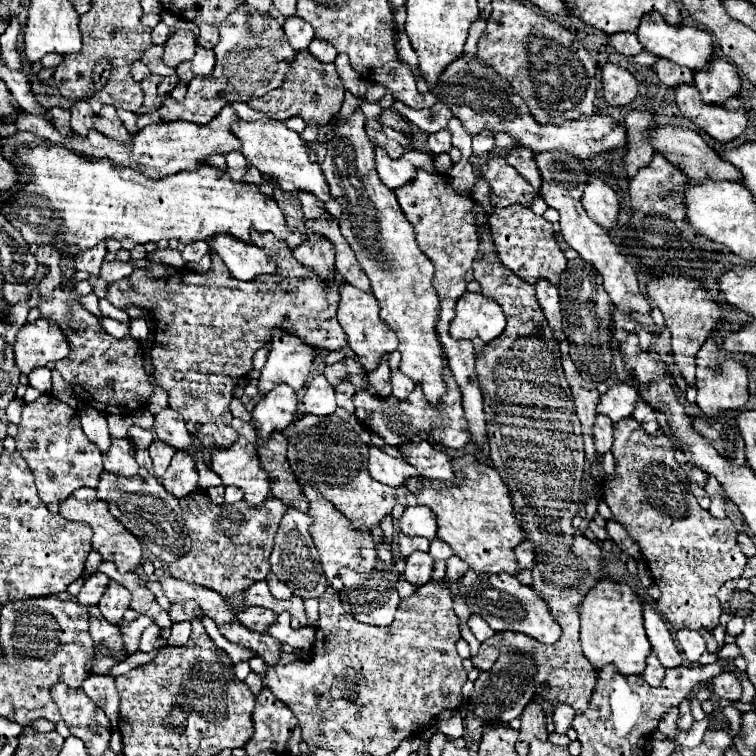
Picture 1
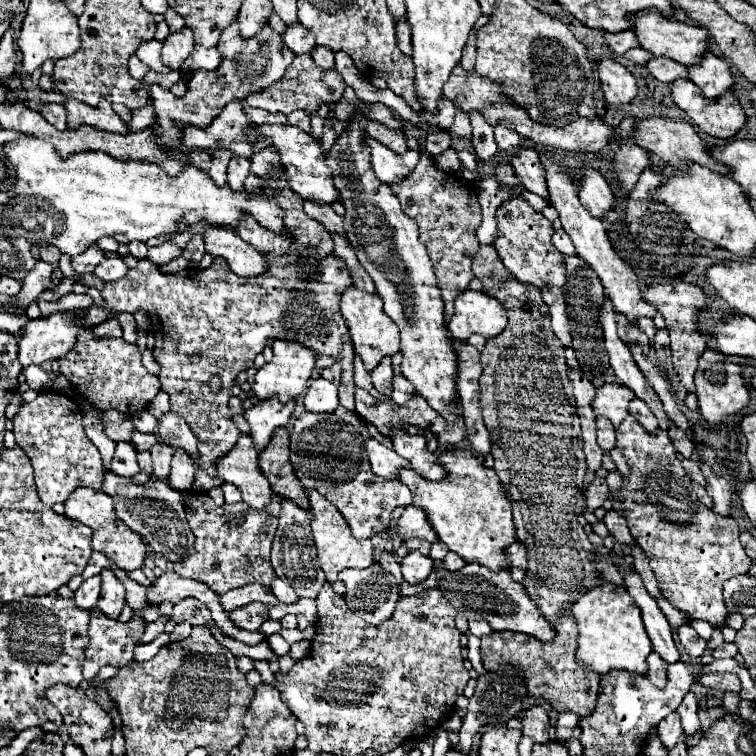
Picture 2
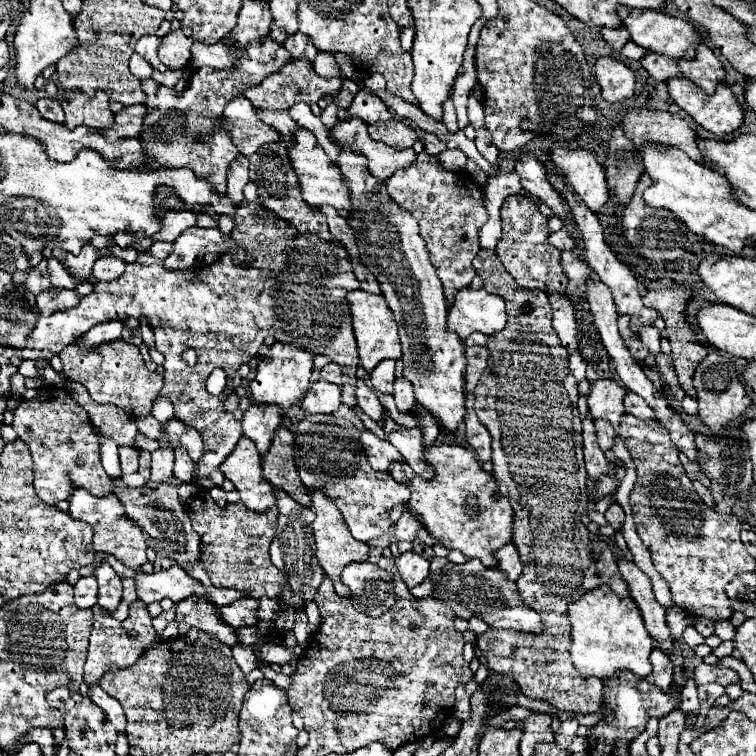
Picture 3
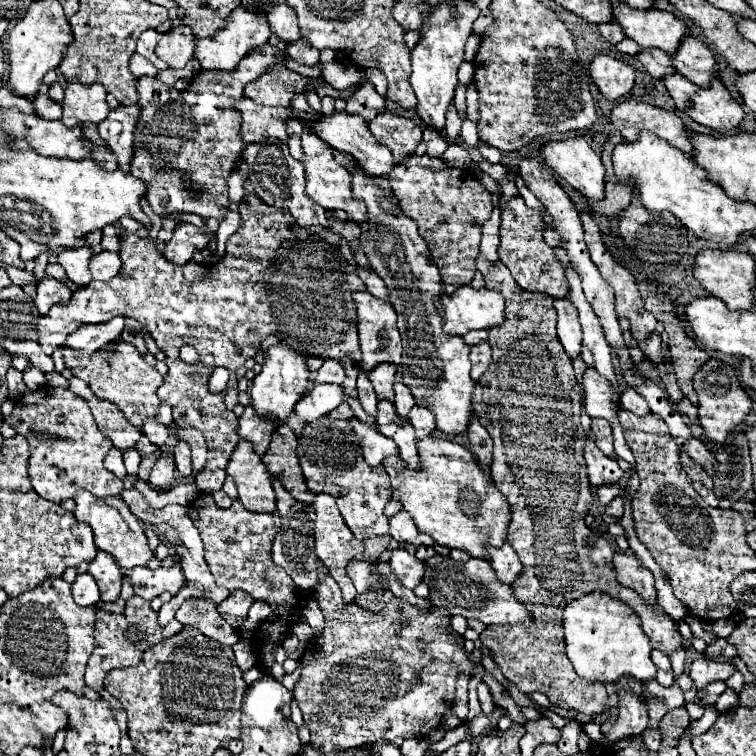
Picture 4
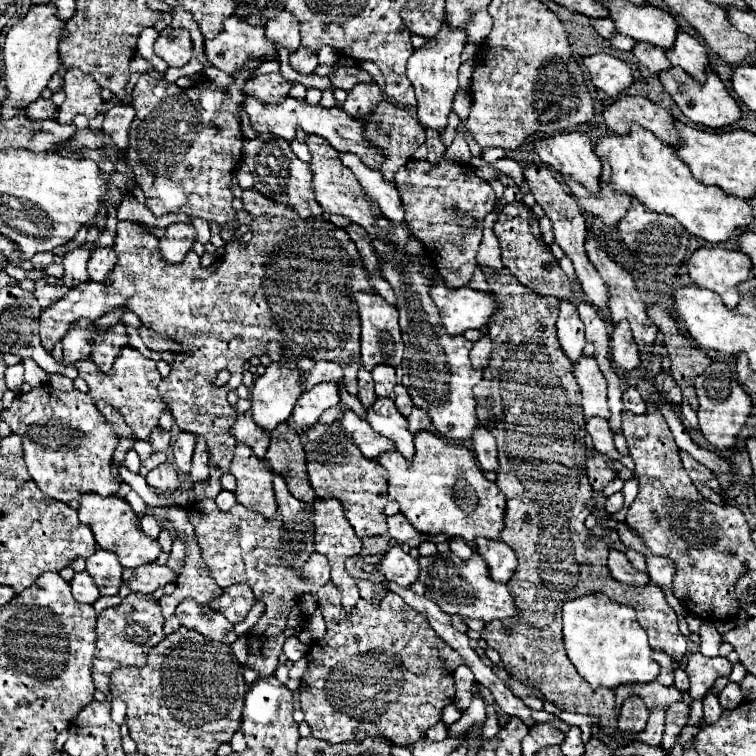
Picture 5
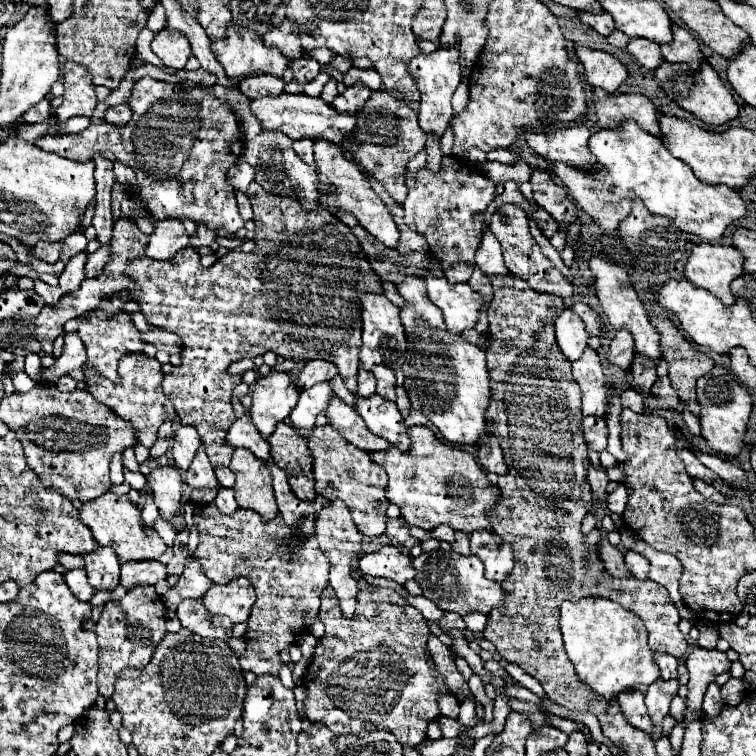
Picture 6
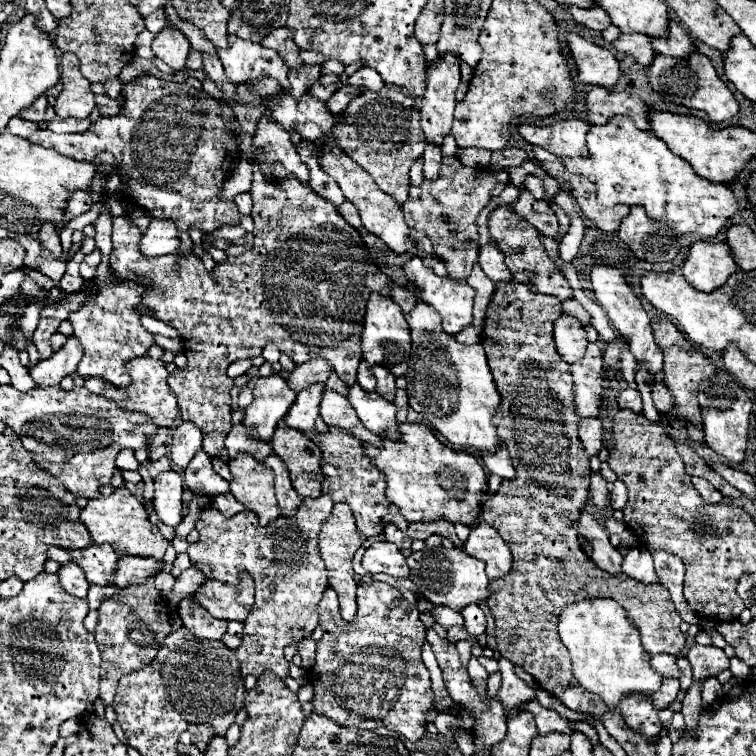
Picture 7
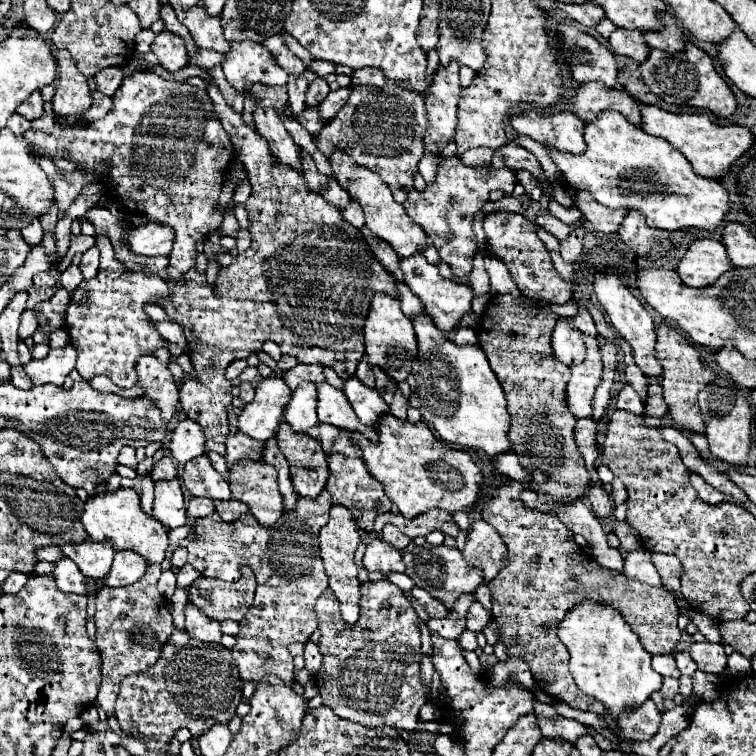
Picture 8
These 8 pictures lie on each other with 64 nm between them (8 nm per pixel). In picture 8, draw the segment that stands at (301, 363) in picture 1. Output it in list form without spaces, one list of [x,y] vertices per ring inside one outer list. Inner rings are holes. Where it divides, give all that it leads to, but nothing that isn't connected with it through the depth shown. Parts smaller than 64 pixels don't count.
[[[270,376],[260,380],[254,400],[246,404],[246,408],[238,416],[238,430],[254,440],[266,442],[270,436],[276,434],[290,396],[292,390],[284,384],[282,378]]]

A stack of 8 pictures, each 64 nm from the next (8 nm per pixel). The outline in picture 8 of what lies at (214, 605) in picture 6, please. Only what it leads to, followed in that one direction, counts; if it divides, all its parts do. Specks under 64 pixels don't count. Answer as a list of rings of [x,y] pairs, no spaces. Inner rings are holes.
[[[242,566],[240,574],[242,576],[236,582],[200,576],[188,588],[188,600],[212,620],[240,622],[252,604],[256,590],[256,578],[252,568]]]

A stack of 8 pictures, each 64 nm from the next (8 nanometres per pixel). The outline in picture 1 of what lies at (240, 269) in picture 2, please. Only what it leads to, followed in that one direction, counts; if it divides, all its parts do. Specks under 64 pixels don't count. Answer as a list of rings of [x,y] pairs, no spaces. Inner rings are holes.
[[[216,236],[216,240],[208,240],[208,244],[210,252],[222,256],[224,264],[238,280],[252,280],[260,274],[276,272],[276,262],[254,244],[240,244],[240,240],[232,240],[232,236]]]

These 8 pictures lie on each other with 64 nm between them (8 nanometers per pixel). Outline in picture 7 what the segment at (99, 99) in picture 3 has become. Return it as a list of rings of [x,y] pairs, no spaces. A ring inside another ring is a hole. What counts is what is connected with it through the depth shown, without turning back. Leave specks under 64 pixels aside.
[[[64,52],[60,56],[60,82],[62,92],[54,100],[54,110],[60,118],[88,118],[94,110],[94,94],[90,92],[90,82],[80,74],[76,56]]]

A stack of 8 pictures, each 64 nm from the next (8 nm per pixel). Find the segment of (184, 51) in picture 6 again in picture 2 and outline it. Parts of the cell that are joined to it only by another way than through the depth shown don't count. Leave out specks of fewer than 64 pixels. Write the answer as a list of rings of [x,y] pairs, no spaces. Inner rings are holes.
[[[182,28],[176,34],[170,34],[164,40],[164,48],[162,48],[162,64],[172,68],[172,70],[180,70],[182,62],[188,58],[188,54],[194,48],[194,36],[190,28]]]

